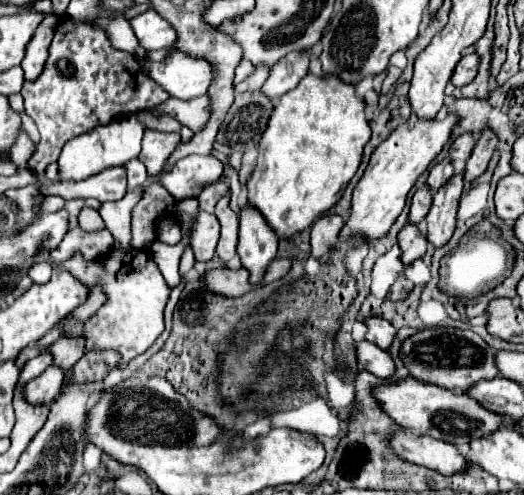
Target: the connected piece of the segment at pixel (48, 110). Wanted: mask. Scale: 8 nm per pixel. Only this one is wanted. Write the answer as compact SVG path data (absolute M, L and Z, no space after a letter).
M64 16L54 32L50 44L50 56L44 72L38 80L24 84L24 108L36 122L40 142L28 160L28 168L36 174L44 174L50 162L58 160L58 154L70 138L92 130L98 124L110 122L116 114L140 112L142 108L154 108L170 98L162 86L146 76L136 66L136 76L128 72L122 60L136 60L132 54L118 50L106 38L106 32L90 22L74 22Z

